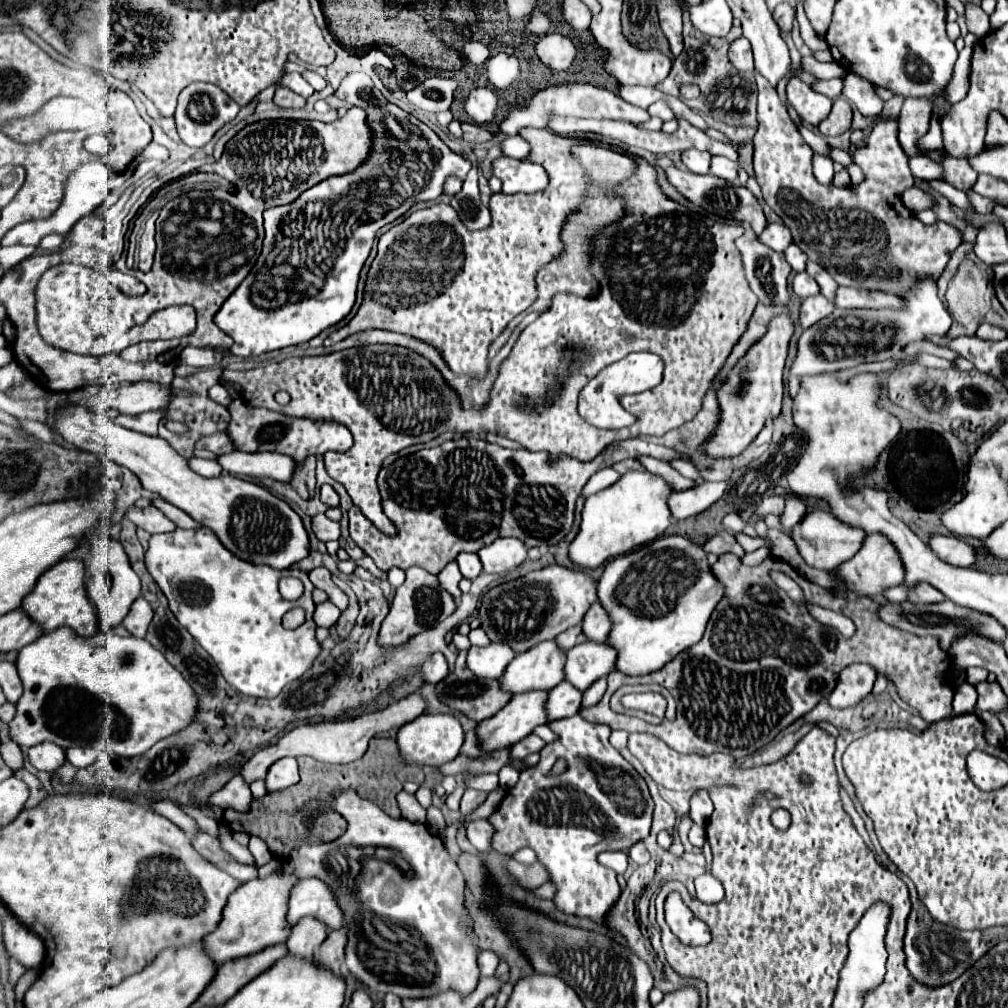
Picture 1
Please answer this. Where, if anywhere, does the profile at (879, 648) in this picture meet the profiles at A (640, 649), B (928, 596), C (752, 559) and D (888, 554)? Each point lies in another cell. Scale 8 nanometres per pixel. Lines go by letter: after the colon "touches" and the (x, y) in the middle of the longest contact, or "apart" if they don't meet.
A: touches (693, 644)
B: apart
C: touches (753, 566)
D: touches (854, 592)

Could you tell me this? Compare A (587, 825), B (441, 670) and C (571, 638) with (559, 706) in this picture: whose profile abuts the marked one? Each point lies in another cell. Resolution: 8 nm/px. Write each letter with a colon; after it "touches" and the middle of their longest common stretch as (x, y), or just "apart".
A: touches (563, 718)
B: apart
C: apart

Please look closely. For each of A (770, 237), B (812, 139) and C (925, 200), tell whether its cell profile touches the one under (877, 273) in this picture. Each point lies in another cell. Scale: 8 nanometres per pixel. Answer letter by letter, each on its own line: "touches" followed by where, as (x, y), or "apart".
A: touches (789, 232)
B: touches (804, 139)
C: touches (903, 201)

